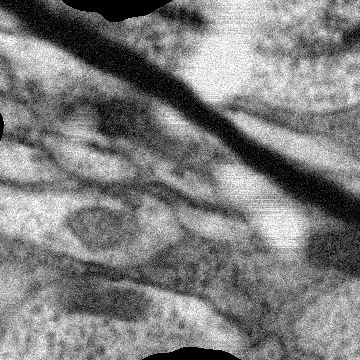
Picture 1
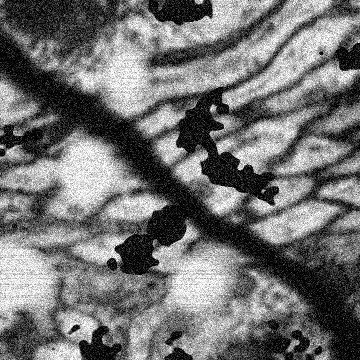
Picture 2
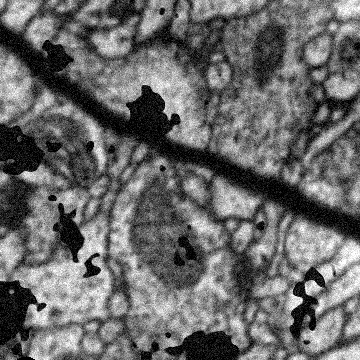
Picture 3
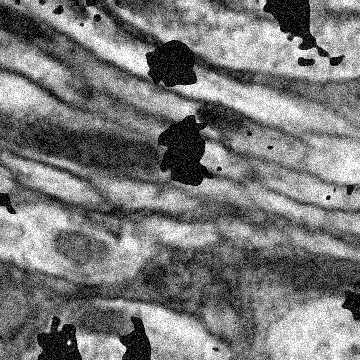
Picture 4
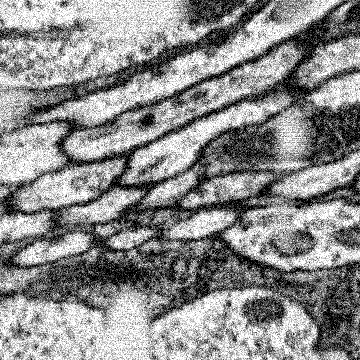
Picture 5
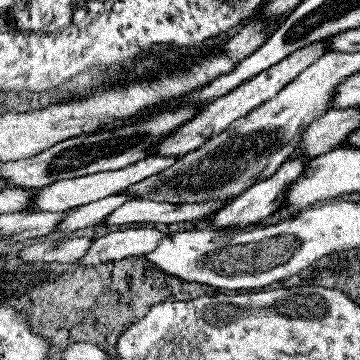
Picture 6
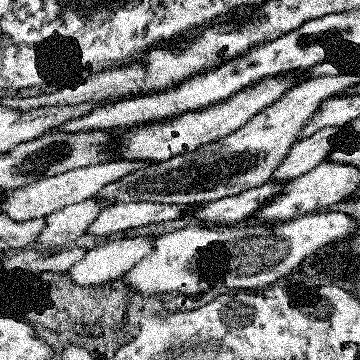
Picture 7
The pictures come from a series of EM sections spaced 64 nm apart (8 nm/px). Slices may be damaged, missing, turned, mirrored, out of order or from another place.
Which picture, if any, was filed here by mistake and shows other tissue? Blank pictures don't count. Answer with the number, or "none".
3

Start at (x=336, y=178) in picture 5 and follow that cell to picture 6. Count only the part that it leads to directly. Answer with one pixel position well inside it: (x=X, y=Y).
(x=261, y=202)

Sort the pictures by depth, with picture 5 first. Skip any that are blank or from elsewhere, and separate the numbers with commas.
5, 4, 1, 6, 7, 2

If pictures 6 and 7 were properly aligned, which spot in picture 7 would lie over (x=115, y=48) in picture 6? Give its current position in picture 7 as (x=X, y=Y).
(x=120, y=50)

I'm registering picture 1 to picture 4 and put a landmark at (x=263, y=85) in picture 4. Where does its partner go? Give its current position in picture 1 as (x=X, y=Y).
(x=247, y=112)

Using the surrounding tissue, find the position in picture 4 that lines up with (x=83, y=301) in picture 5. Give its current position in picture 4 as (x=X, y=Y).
(x=281, y=301)

